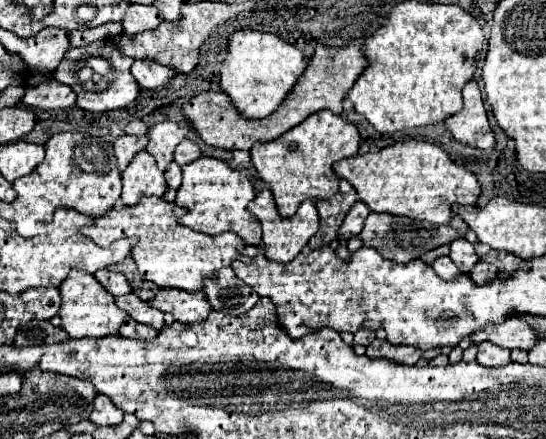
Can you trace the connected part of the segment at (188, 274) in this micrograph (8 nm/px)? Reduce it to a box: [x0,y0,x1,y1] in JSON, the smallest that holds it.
[81,196,245,292]

